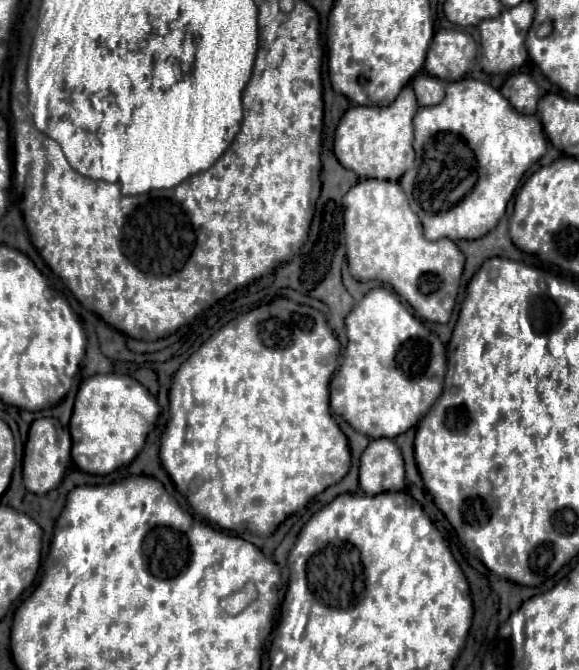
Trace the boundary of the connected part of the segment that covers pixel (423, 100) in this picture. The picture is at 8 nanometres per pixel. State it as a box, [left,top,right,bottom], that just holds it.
[412,74,446,106]

